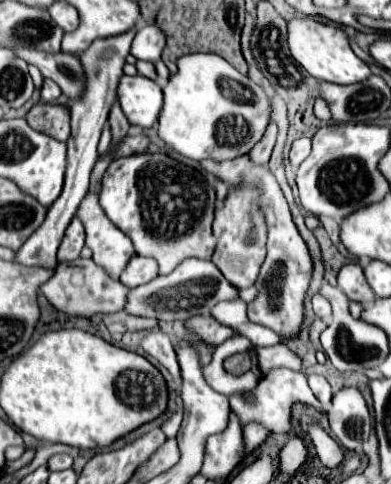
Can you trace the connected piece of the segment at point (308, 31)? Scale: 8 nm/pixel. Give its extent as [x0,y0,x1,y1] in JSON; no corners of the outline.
[287,17,371,85]

